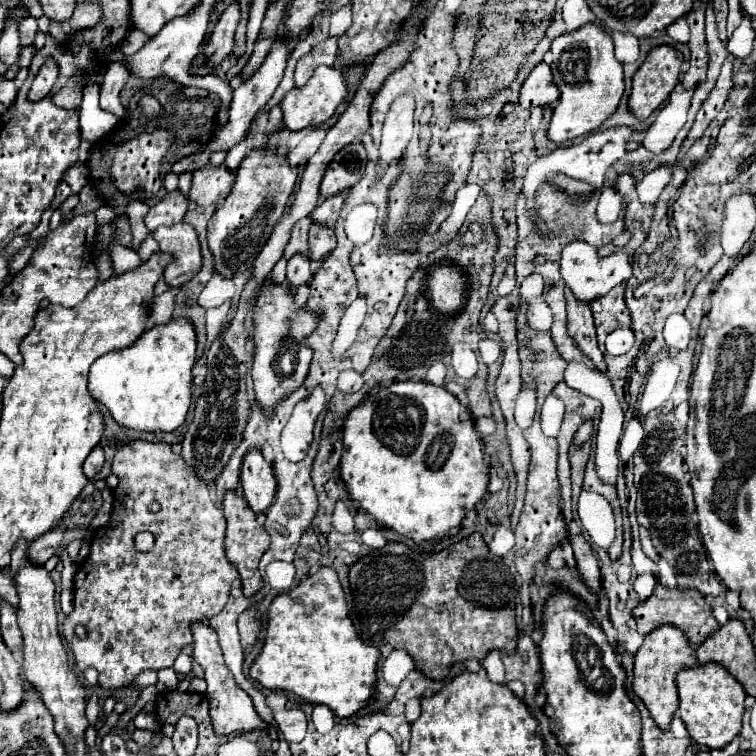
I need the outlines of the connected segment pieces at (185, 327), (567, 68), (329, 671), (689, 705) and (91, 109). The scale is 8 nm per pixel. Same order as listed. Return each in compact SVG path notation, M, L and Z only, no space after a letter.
M176 318L160 326L146 330L132 346L124 350L114 350L100 356L90 368L88 390L92 396L108 408L112 418L124 426L146 432L172 432L176 430L188 414L192 402L192 366L196 364L196 330L188 318Z
M594 22L556 36L552 40L550 52L554 54L552 74L554 82L560 86L560 100L552 114L548 138L562 144L600 128L600 124L616 110L622 98L624 76L622 64L614 56L614 42L610 34Z
M320 568L296 588L286 594L278 594L270 608L266 620L266 640L258 658L250 666L250 678L258 680L264 688L274 692L292 692L310 704L328 706L338 718L348 718L362 706L374 700L376 684L376 664L380 652L374 646L366 646L352 626L348 616L348 604L338 582L338 574L332 568Z
M702 664L694 668L682 668L676 674L676 686L680 694L678 716L684 720L690 738L706 748L724 748L732 742L742 728L744 714L744 688L728 674L720 664Z
M90 82L88 88L84 88L82 96L82 106L80 106L80 133L84 140L94 143L106 134L110 134L114 128L118 128L122 119L114 114L104 112L96 102L98 102L98 90L100 86Z

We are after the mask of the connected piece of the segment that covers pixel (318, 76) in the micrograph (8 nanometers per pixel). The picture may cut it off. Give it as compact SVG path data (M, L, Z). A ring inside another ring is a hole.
M318 66L314 76L308 80L308 84L292 88L280 102L282 112L284 112L284 126L290 130L318 126L334 116L336 108L346 102L346 96L348 96L348 86L346 86L346 78L342 70L334 66Z

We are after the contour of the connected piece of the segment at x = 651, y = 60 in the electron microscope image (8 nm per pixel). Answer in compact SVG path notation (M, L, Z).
M662 44L648 52L642 66L636 70L632 80L632 92L628 98L630 112L646 120L674 90L678 84L678 74L682 66L682 56L674 46Z

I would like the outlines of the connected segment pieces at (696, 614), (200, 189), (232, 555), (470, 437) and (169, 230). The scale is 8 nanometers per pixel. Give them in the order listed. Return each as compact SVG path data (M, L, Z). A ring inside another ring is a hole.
M660 584L654 588L652 596L646 602L634 608L634 618L640 634L648 634L662 624L672 624L672 626L678 626L688 636L688 640L696 646L702 644L710 634L714 634L720 628L716 618L712 616L712 606L704 600L704 596L698 590L680 590L680 588L672 590Z
M206 164L194 170L192 188L188 192L188 198L200 206L216 204L220 198L228 196L228 190L232 190L234 176L236 174L228 170L224 164L222 166Z
M228 490L224 494L224 500L222 500L222 510L224 510L226 522L228 522L228 528L226 528L226 556L230 558L230 562L234 562L234 566L240 572L244 594L252 596L262 588L262 576L258 572L258 562L260 562L262 554L266 552L266 548L270 544L270 534L264 530L264 526L260 526L256 522L256 514L246 504L246 500L240 492Z
M410 380L392 382L346 416L342 444L340 478L346 484L348 496L360 502L382 526L414 540L422 550L432 550L448 530L460 526L466 512L488 492L488 466L482 454L482 440L474 432L474 420L468 408L444 386Z
M174 224L174 226L160 226L154 232L156 242L160 244L162 252L168 252L174 256L170 266L166 266L164 280L172 288L180 288L188 280L192 280L202 270L202 252L196 230L186 224Z

